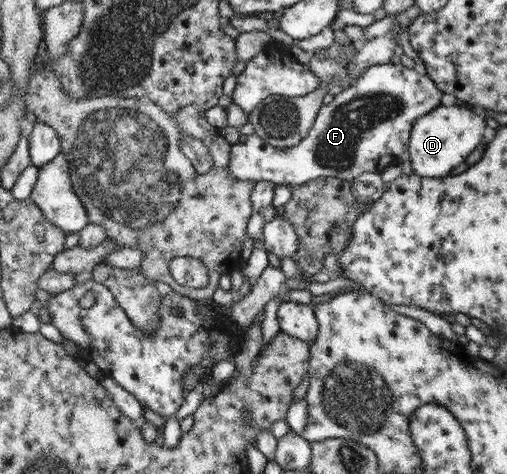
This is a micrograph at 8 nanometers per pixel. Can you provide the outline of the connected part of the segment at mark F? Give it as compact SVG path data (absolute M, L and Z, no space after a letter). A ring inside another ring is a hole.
M392 62L373 65L361 72L356 84L336 91L333 101L327 105L321 104L312 128L299 145L287 149L275 148L257 134L251 134L239 144L232 145L229 170L232 177L237 179L273 181L278 187L286 185L292 188L321 177L352 182L355 177L367 171L380 174L387 165L391 165L391 161L395 161L395 157L407 150L409 133L412 133L411 125L415 125L417 119L439 107L441 100L442 91L427 74L417 73L415 69L407 69L405 65L395 65Z

